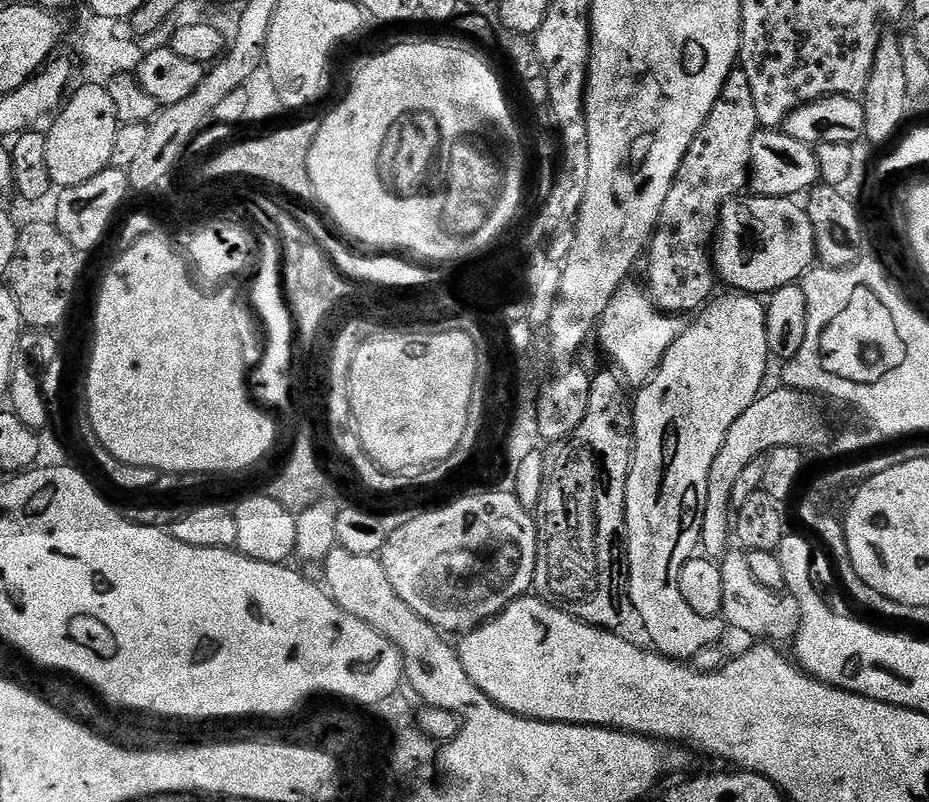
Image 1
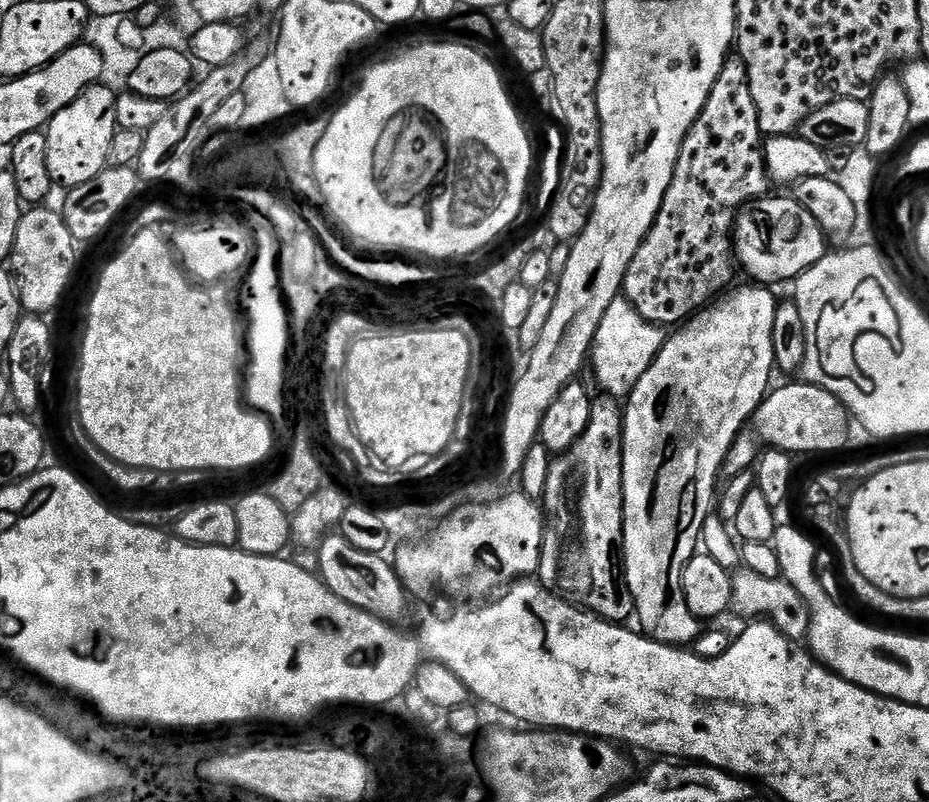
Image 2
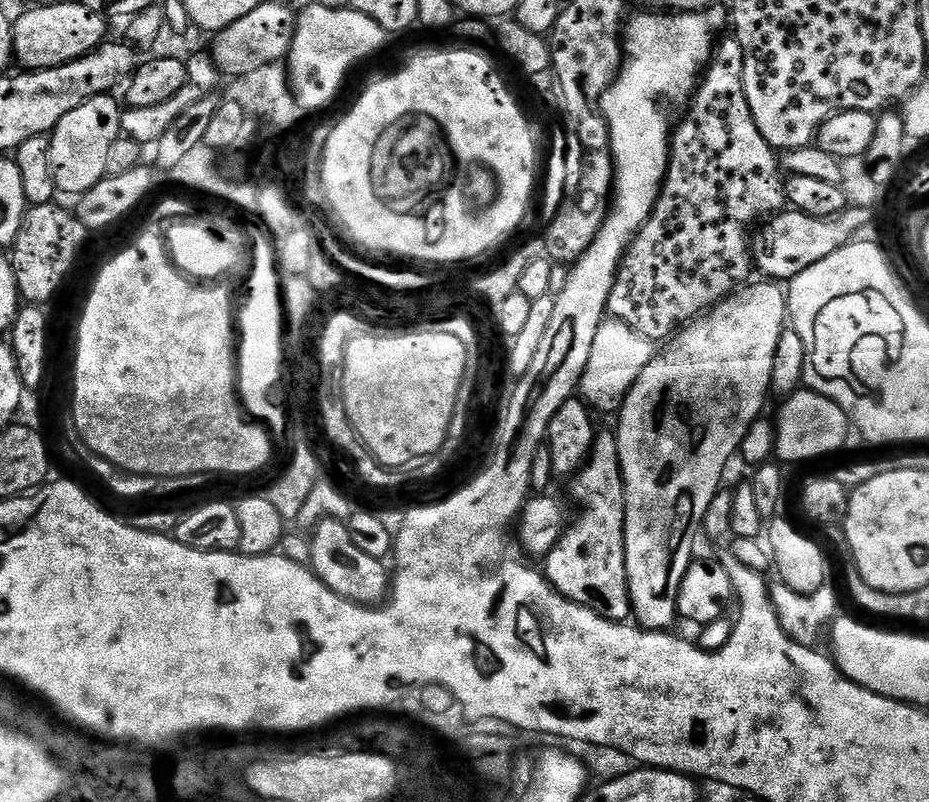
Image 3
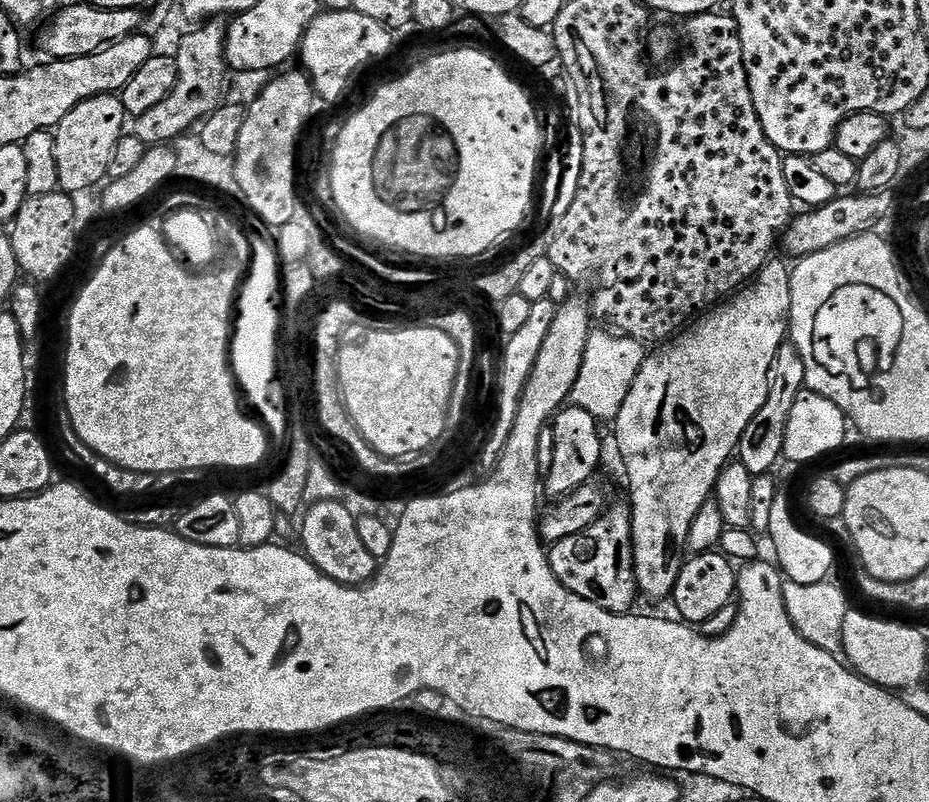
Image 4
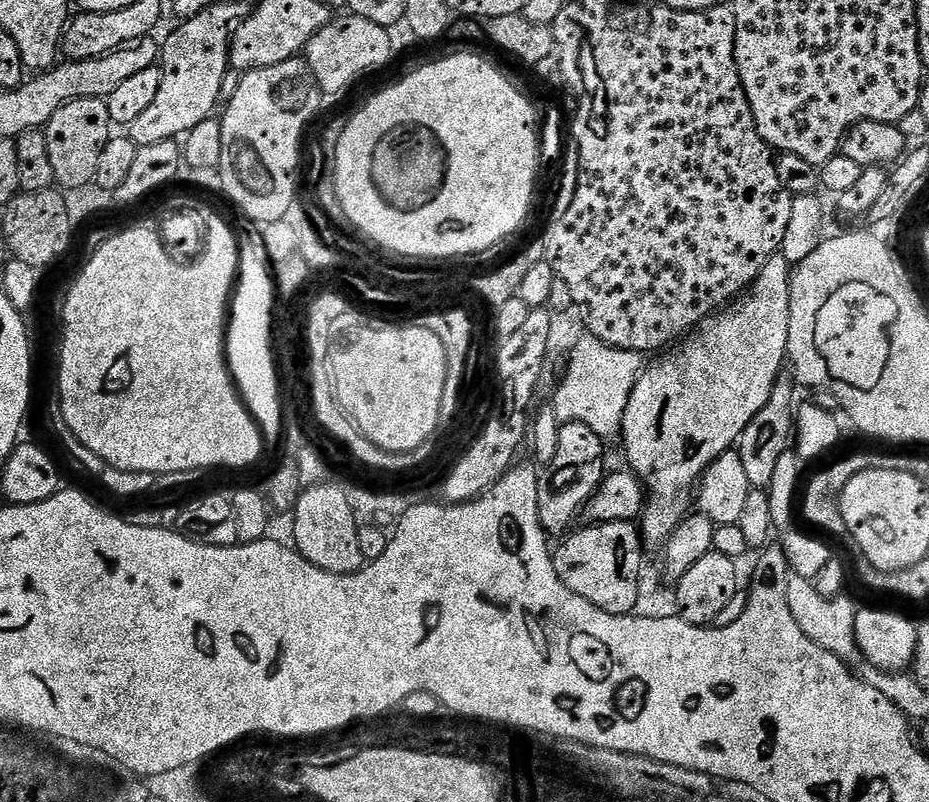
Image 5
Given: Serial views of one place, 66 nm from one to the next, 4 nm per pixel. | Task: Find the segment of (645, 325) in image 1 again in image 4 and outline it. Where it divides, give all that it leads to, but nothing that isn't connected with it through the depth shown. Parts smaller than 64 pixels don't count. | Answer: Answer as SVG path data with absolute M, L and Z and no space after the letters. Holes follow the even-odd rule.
M608 330L589 331L582 370L578 370L578 382L574 382L572 387L571 403L586 410L586 414L593 416L597 422L615 421L622 410L622 402L626 402L626 394L630 394L630 385L640 373L645 355L645 345L639 340L613 334Z

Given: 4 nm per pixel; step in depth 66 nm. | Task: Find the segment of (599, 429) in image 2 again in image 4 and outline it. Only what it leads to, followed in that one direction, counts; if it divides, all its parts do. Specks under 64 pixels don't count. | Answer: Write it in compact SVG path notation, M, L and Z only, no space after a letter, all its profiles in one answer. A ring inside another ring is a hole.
M627 511L611 512L599 516L586 530L555 541L548 552L548 565L566 590L622 616L633 611L632 603L638 597L636 568L632 564L632 517Z

